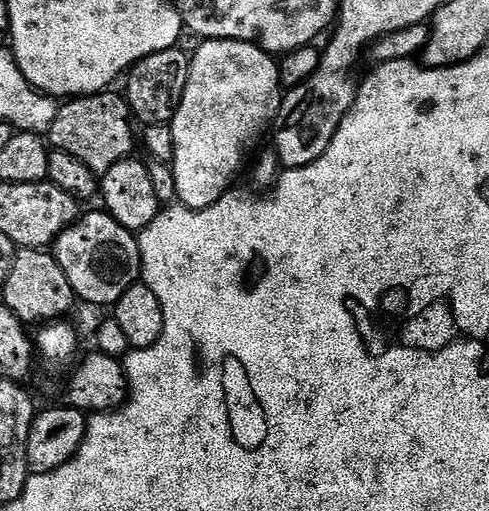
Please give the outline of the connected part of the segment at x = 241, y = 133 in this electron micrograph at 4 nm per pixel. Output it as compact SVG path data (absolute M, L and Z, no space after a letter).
M211 38L200 43L201 47L197 51L192 51L189 63L189 79L187 88L183 92L183 100L175 112L172 120L173 135L175 136L175 160L171 163L173 175L175 176L175 188L177 189L178 203L192 210L202 210L211 204L215 204L224 194L230 193L233 181L237 178L237 173L241 170L241 161L249 154L249 149L261 138L261 133L265 129L270 129L271 123L276 119L283 101L283 87L281 85L281 71L274 55L267 50L261 50L257 46L252 46L250 42L236 42L226 38Z

